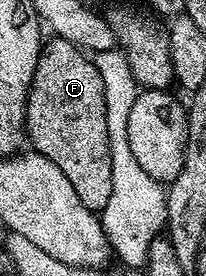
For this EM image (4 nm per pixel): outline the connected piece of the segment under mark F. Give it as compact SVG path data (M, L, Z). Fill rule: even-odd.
M53 37L42 44L25 104L25 132L28 144L33 144L30 146L36 152L51 159L51 163L55 163L55 167L59 167L59 171L67 175L71 187L75 187L75 195L83 199L83 207L94 211L107 207L107 198L111 196L111 147L107 139L107 107L103 99L103 79L92 56L87 55L81 46L72 45L62 37Z

